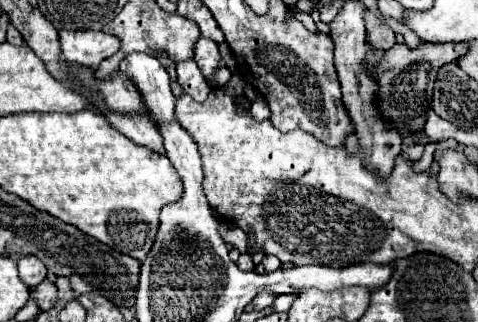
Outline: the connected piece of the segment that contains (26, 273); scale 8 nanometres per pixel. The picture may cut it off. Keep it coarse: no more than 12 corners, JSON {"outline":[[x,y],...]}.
{"outline":[[33,256],[19,262],[19,278],[35,288],[45,280],[47,268]]}

